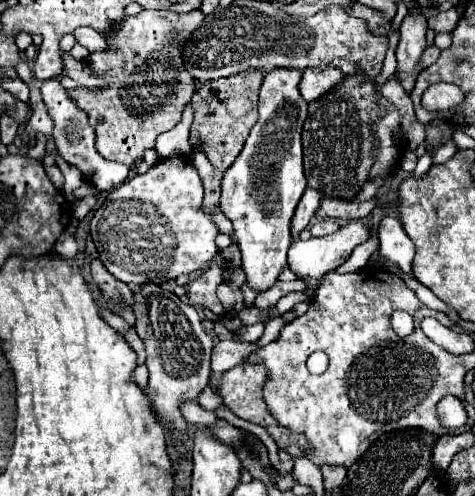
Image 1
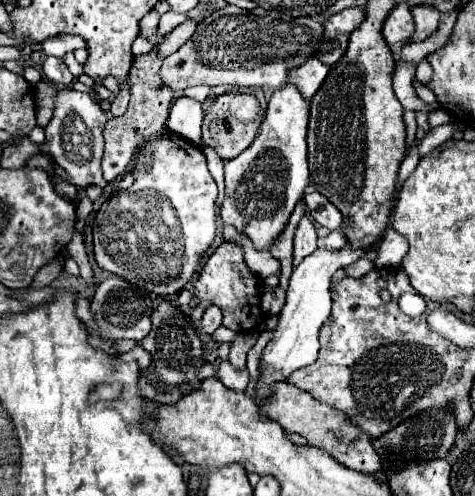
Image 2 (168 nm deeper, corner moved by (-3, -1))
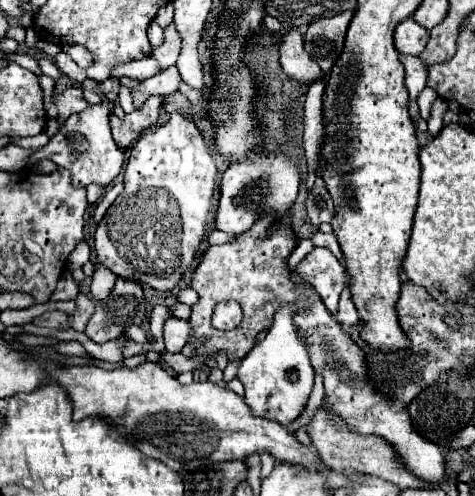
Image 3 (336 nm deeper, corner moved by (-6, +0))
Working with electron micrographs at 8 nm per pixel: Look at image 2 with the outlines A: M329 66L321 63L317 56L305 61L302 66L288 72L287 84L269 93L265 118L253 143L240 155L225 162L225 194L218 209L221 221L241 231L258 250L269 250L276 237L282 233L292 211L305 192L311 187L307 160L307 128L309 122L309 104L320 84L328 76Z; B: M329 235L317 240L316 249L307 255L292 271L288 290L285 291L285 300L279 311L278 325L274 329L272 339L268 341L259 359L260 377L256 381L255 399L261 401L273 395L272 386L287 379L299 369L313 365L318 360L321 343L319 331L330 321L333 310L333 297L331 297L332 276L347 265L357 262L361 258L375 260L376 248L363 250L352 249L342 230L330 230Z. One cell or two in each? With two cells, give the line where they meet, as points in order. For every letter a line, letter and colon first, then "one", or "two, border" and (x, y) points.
A: two, border (287, 83), (292, 84), (309, 101)
B: two, border (348, 246), (346, 245), (340, 250), (319, 249)

